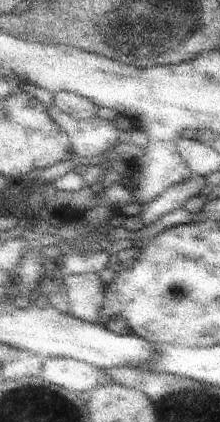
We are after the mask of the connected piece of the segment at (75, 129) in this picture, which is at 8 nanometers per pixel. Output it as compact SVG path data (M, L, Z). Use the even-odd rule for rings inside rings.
M55 104L47 108L51 119L69 137L79 157L96 157L113 149L121 139L121 130L117 122L105 120L98 115L88 120L78 120L61 111Z

